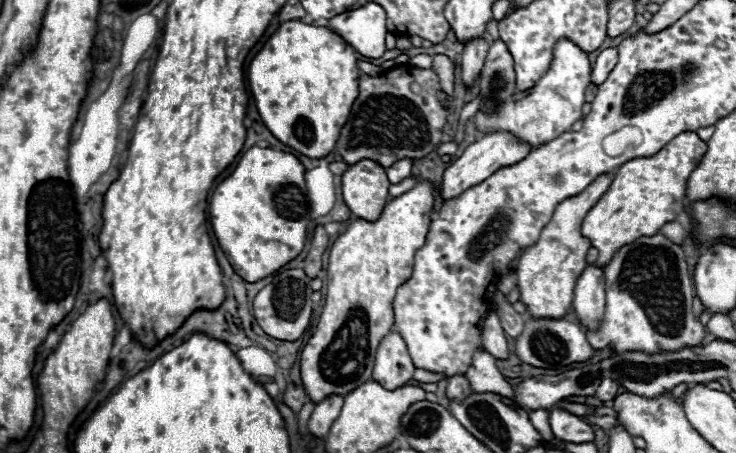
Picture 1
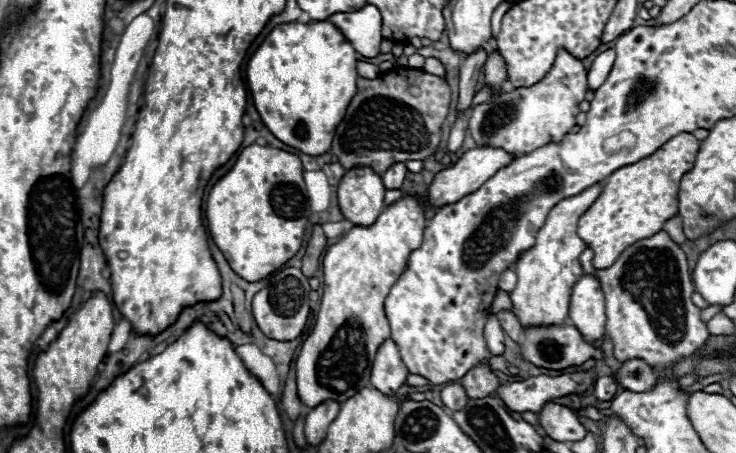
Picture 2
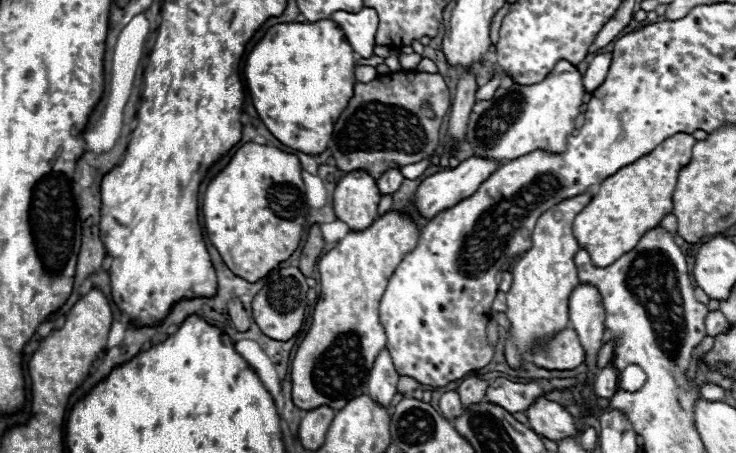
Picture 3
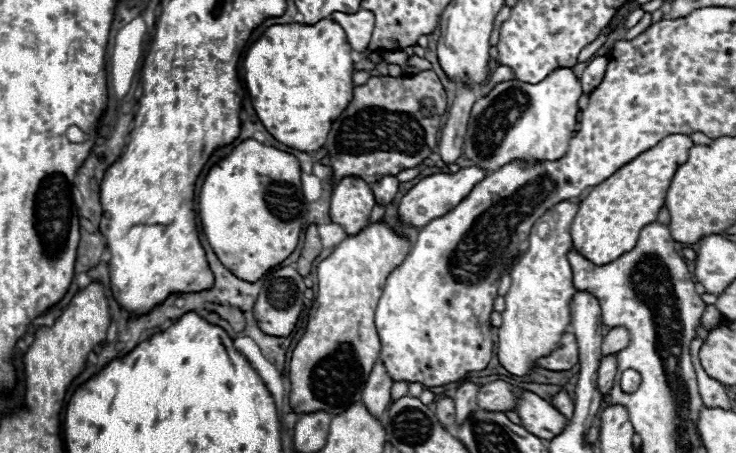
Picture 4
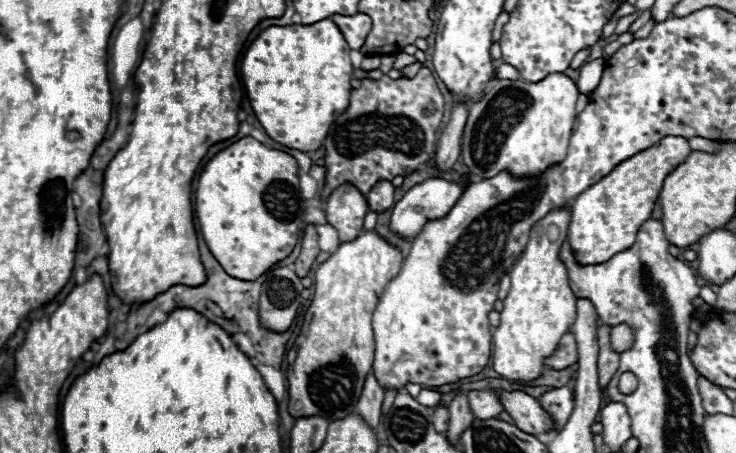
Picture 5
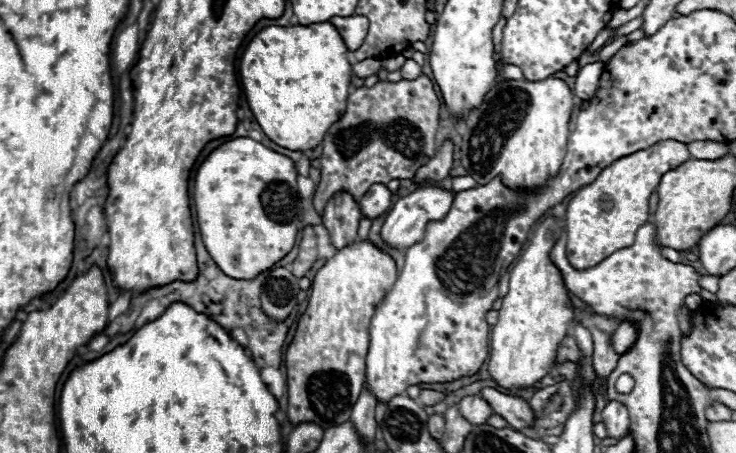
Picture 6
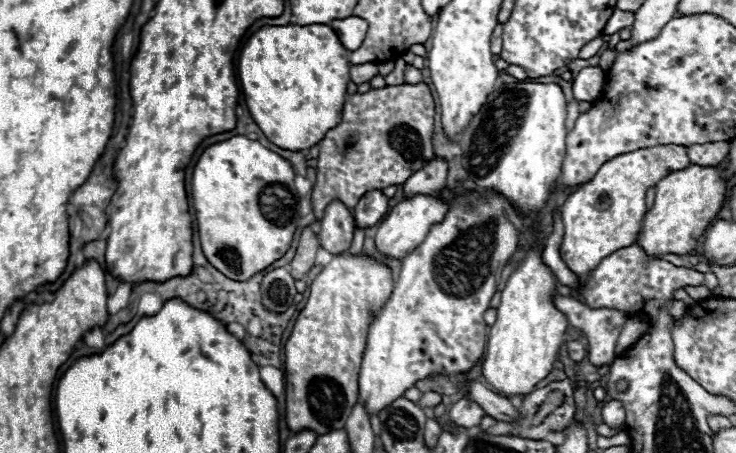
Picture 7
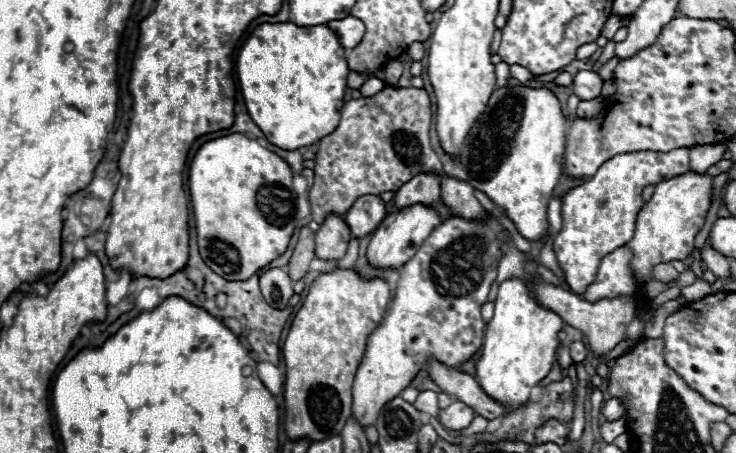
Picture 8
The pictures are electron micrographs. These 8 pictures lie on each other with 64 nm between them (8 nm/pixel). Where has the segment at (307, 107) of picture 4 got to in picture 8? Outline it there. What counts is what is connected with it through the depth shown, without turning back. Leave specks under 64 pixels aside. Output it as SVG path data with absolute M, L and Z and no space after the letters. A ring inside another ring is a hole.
M292 22L260 24L240 48L234 66L248 114L254 124L264 132L268 142L272 142L274 146L282 150L298 150L302 146L312 146L320 138L328 136L336 128L336 122L340 122L346 78L350 70L346 64L344 48L338 42L338 36L328 26L320 24L300 28Z

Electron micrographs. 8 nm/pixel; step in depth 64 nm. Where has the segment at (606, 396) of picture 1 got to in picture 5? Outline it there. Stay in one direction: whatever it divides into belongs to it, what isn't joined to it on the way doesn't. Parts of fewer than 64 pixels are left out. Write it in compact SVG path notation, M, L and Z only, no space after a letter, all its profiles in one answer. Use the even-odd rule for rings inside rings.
M598 324L596 338L598 338L598 376L600 376L600 388L606 388L614 372L618 370L618 352L610 348L610 330L608 324Z

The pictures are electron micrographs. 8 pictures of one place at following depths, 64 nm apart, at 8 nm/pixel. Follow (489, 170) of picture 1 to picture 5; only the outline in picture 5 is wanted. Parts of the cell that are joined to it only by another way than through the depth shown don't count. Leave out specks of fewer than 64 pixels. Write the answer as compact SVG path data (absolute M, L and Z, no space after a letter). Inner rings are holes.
M430 178L422 184L416 184L402 196L402 200L394 204L392 216L390 216L390 232L398 234L404 240L414 240L416 234L420 234L420 230L424 228L424 222L428 222L428 218L444 218L444 214L452 210L452 206L456 204L456 198L460 198L462 192L464 192L464 186L446 182L442 178Z

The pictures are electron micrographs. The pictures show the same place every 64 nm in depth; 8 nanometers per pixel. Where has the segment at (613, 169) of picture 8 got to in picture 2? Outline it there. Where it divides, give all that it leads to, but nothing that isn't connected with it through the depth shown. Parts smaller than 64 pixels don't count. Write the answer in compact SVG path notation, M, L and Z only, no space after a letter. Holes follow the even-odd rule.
M682 132L662 144L652 156L622 166L604 180L596 202L580 216L576 234L594 252L594 268L608 268L634 242L662 230L664 222L678 212L678 186L682 176L694 166L700 142Z

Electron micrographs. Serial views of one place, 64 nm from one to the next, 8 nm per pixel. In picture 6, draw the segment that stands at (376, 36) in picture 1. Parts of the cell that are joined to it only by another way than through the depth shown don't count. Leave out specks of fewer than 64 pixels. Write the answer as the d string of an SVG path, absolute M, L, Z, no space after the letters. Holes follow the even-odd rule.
M348 16L348 18L332 18L330 20L334 24L334 28L338 30L338 34L342 36L344 44L348 50L358 50L366 38L368 32L368 18L364 16Z

